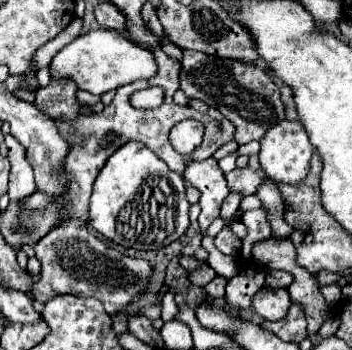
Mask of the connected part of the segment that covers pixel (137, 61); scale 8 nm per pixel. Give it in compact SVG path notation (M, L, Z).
M92 30L78 36L68 46L64 46L50 62L52 78L72 78L80 90L92 94L102 94L134 80L150 80L158 74L158 64L148 48L140 48L136 42L120 36L116 30Z

